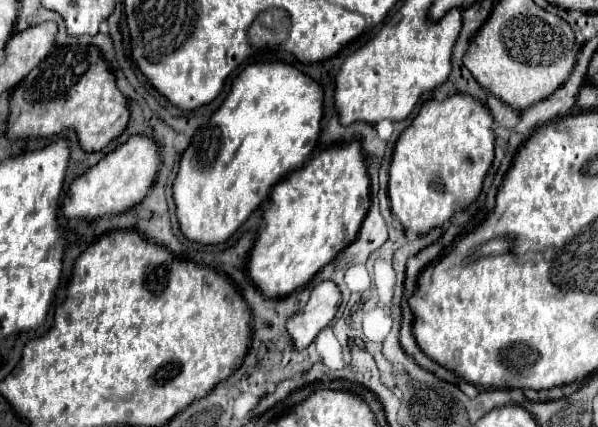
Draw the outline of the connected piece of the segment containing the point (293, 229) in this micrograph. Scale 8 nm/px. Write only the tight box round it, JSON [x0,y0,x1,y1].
[245,142,369,298]

